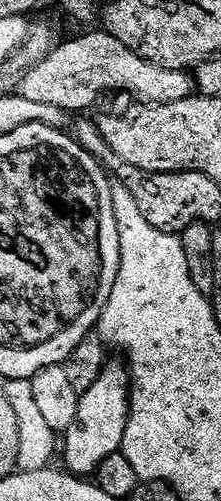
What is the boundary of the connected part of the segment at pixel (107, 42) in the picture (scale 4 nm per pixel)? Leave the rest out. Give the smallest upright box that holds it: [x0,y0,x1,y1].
[19,32,194,112]

